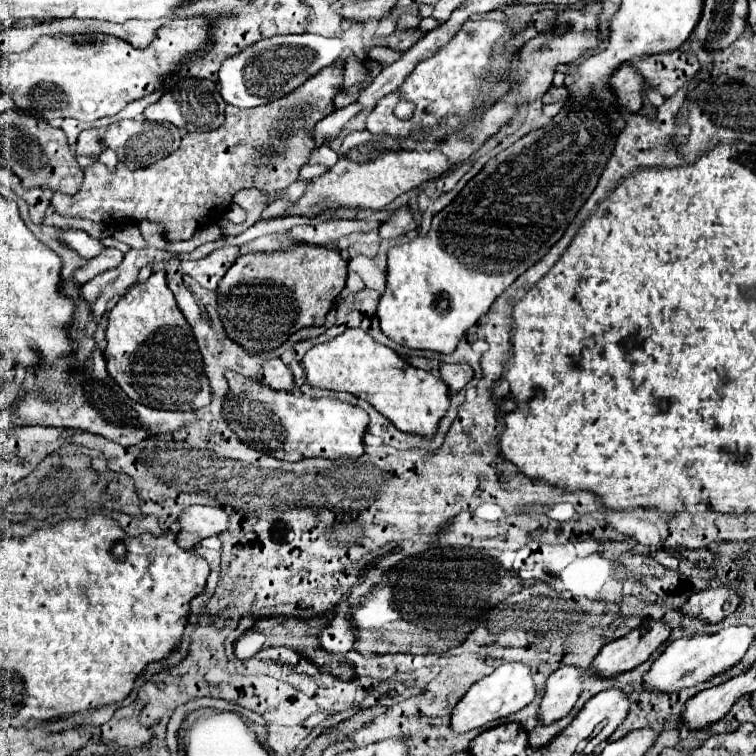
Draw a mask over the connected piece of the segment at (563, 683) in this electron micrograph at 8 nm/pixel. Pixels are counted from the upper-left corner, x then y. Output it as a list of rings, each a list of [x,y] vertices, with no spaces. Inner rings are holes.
[[[573,666],[555,670],[545,682],[545,694],[539,702],[539,722],[543,726],[563,718],[575,706],[583,692],[583,672]]]

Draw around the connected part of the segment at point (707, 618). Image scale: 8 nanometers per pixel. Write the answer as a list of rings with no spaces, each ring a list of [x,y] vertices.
[[[709,588],[695,592],[681,608],[679,612],[689,618],[697,618],[705,624],[717,624],[725,616],[733,614],[739,606],[739,596],[735,590],[729,588]]]

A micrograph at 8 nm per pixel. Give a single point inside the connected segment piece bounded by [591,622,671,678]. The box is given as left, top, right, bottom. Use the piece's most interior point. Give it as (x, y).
(622, 655)

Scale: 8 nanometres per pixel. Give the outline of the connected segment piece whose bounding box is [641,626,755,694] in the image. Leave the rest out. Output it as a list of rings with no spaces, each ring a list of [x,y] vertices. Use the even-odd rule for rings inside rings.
[[[731,626],[725,628],[717,634],[709,634],[709,636],[691,636],[691,638],[679,638],[675,642],[671,642],[665,652],[653,662],[651,670],[643,676],[643,690],[647,692],[665,692],[665,694],[673,694],[673,692],[681,692],[683,688],[691,688],[697,686],[701,682],[707,682],[723,672],[727,672],[729,668],[733,668],[747,652],[747,648],[751,646],[751,642],[755,640],[755,632],[749,626]]]

